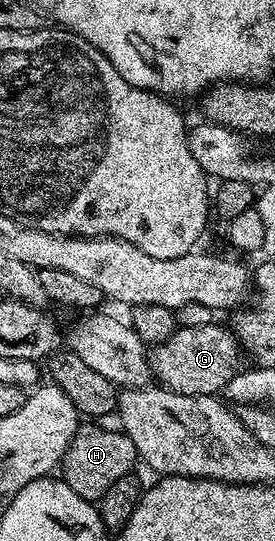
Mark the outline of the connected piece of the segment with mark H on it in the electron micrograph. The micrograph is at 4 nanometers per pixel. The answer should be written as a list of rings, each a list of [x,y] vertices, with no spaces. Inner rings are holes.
[[[78,425],[73,431],[73,438],[61,460],[59,467],[60,477],[79,496],[88,502],[96,503],[115,484],[115,480],[126,477],[133,465],[138,465],[137,449],[135,444],[120,429],[108,430],[105,426]]]

